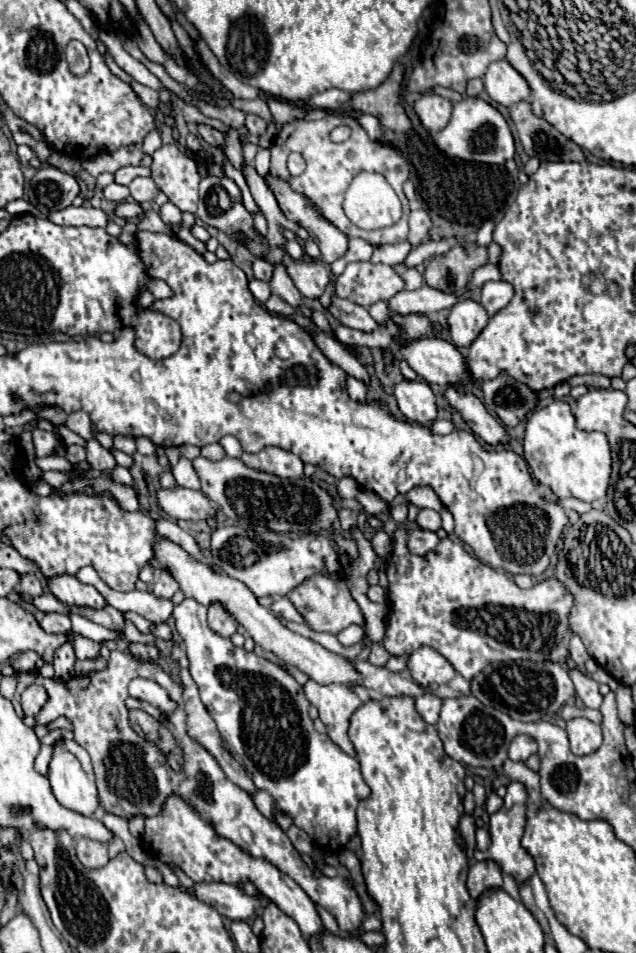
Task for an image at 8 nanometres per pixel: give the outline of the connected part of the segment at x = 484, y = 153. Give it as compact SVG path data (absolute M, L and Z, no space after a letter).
M474 96L464 98L458 104L454 104L450 124L434 134L436 146L452 158L468 160L468 162L486 162L486 164L504 164L506 160L514 158L514 138L510 132L508 122L504 116L486 100Z

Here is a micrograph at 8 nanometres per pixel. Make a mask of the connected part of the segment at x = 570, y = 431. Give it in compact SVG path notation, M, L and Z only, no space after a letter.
M556 400L528 416L524 436L524 458L538 482L548 484L558 498L580 498L594 502L606 498L610 484L610 446L602 432L584 432L576 428L576 418L568 402Z

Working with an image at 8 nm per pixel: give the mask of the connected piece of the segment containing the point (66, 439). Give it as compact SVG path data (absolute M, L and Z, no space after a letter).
M62 426L60 430L60 438L62 438L62 442L64 442L64 446L70 446L70 444L80 445L82 447L86 446L86 441L83 438L80 438L76 432L72 432L70 428L66 428L66 426Z

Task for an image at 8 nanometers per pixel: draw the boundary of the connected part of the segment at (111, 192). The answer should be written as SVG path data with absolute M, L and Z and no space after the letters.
M110 184L110 186L106 186L104 190L104 196L108 198L108 200L112 200L112 202L124 202L128 196L130 196L130 192L128 192L128 188L126 186L122 186L122 184Z

